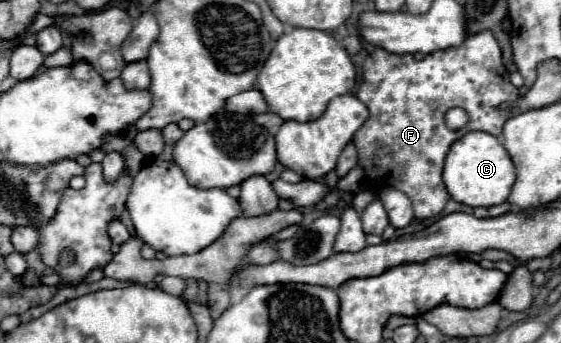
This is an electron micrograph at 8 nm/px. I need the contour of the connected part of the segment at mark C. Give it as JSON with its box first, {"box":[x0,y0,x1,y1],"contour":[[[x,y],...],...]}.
{"box":[442,131,516,207],"contour":[[[470,131],[450,147],[444,161],[442,179],[448,189],[448,195],[454,201],[464,203],[468,207],[494,207],[508,199],[510,189],[516,181],[516,171],[500,139],[490,133]]]}

